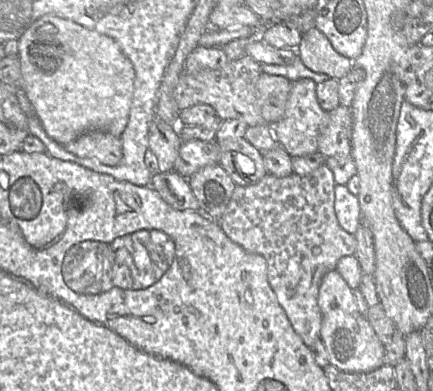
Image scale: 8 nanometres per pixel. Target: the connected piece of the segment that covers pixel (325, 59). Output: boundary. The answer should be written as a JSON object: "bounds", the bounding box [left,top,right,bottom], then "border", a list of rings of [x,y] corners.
{"bounds":[298,27,353,81],"border":[[[315,27],[302,35],[298,49],[299,57],[308,69],[338,81],[353,67],[353,61],[335,51],[330,41]]]}

